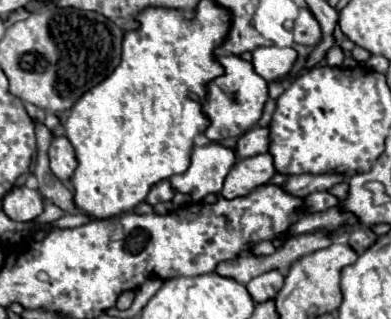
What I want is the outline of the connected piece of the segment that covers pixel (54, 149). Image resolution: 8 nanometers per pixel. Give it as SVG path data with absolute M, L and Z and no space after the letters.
M53 136L49 146L49 160L51 172L59 180L69 180L75 170L75 150L67 136Z

